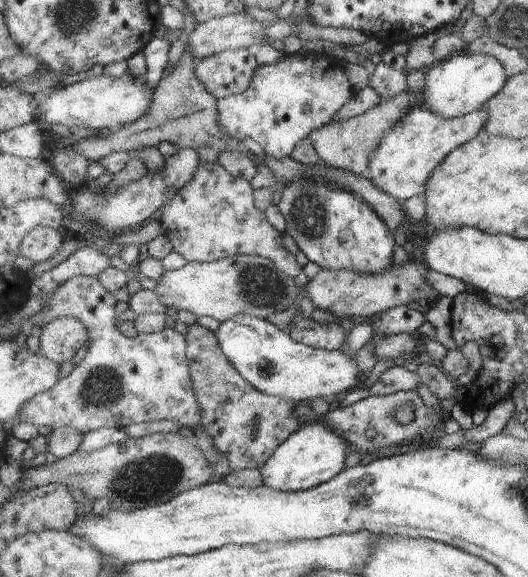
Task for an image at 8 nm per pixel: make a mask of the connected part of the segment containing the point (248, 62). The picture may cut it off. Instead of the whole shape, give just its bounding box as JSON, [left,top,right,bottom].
[195,49,259,100]

